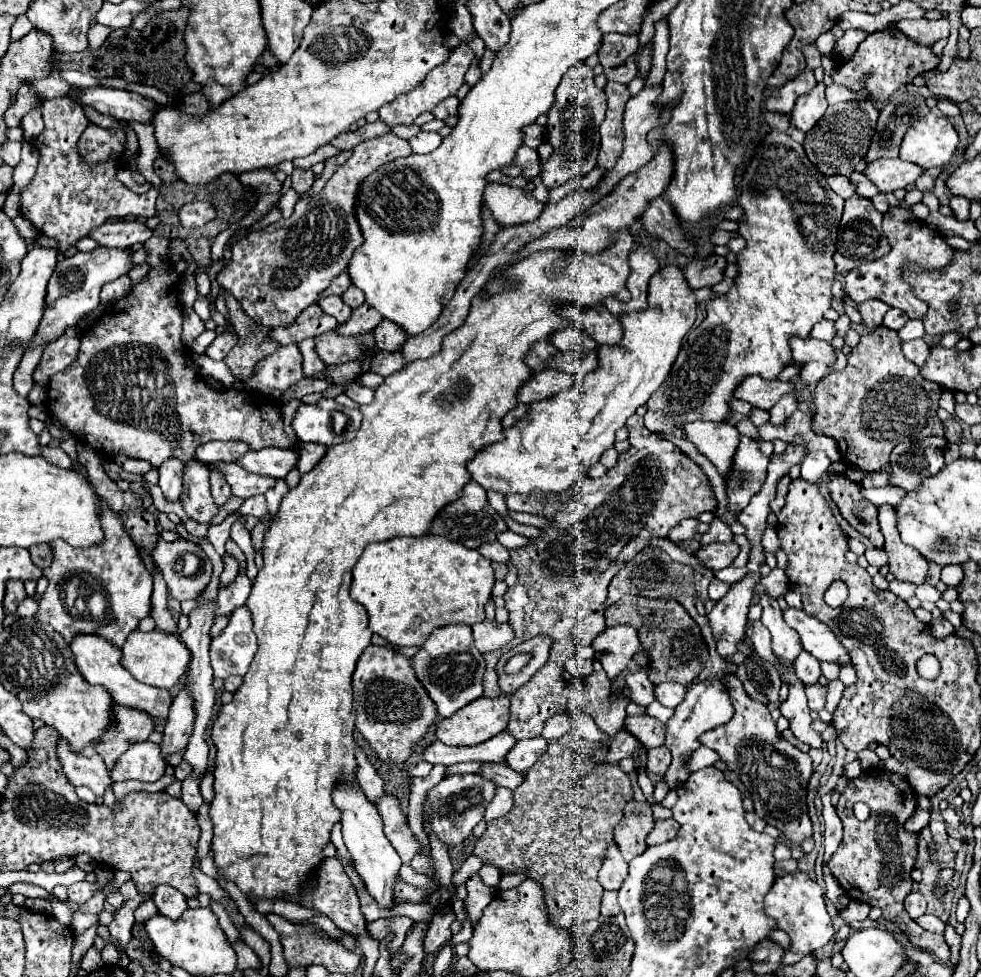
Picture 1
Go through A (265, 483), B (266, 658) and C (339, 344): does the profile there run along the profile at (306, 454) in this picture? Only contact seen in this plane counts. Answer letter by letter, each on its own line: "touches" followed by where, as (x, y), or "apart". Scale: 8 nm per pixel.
A: apart
B: touches (316, 463)
C: apart

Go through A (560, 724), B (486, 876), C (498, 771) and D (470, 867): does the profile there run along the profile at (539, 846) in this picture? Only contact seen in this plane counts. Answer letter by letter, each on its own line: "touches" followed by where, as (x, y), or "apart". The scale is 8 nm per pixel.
A: touches (563, 734)
B: touches (494, 866)
C: touches (520, 783)
D: touches (478, 858)

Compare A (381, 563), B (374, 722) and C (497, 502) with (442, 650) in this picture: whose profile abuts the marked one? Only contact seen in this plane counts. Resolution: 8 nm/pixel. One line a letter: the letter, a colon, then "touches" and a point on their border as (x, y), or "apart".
A: touches (443, 626)
B: touches (424, 687)
C: apart

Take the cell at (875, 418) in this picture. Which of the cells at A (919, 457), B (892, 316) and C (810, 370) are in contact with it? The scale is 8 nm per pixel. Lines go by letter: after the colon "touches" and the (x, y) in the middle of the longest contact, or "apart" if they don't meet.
A: touches (912, 440)
B: touches (890, 327)
C: touches (820, 380)

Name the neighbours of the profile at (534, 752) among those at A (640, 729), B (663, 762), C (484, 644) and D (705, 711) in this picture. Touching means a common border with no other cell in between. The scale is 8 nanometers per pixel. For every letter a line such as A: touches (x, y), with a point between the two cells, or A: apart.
A: apart
B: apart
C: apart
D: apart

